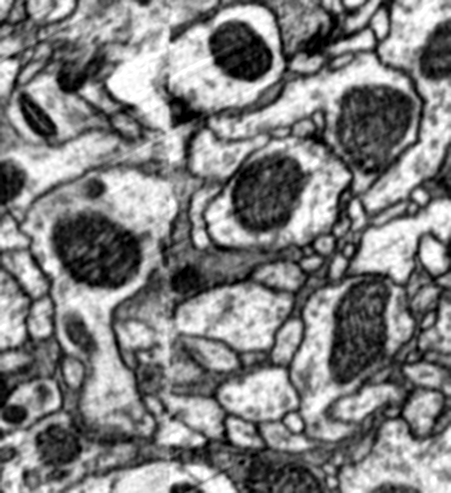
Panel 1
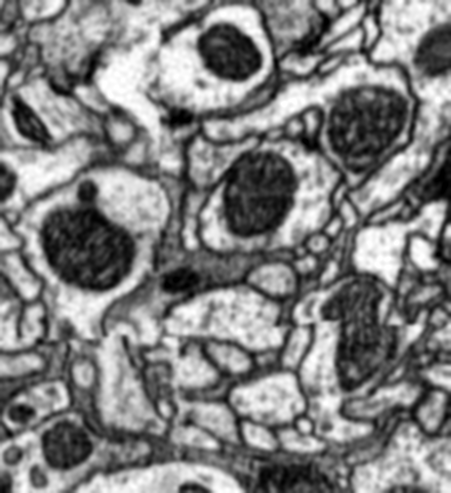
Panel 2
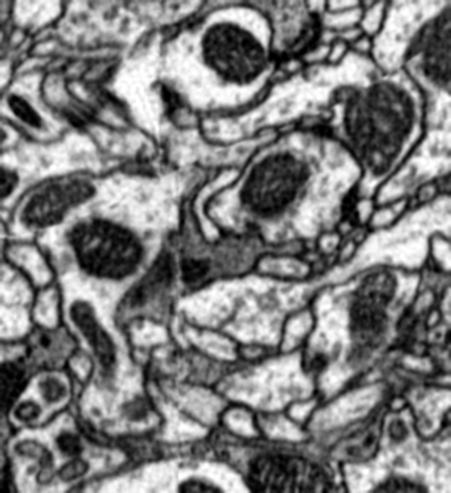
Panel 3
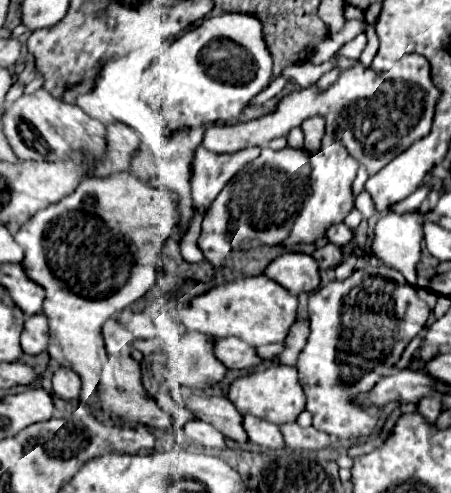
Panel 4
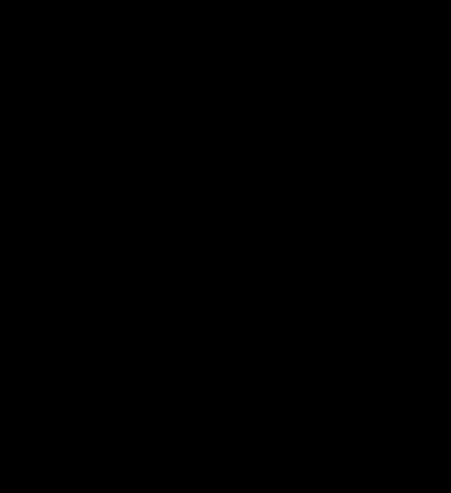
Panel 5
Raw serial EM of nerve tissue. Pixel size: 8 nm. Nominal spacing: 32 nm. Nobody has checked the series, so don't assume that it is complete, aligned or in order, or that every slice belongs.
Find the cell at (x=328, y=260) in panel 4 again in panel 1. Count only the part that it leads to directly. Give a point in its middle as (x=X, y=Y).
(x=310, y=265)

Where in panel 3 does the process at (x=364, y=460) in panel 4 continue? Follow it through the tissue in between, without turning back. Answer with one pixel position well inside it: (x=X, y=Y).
(x=434, y=492)

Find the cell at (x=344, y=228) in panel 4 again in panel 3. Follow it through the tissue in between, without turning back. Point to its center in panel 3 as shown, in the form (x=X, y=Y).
(x=329, y=242)

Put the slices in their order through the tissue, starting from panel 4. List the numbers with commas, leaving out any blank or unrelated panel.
4, 2, 1, 3

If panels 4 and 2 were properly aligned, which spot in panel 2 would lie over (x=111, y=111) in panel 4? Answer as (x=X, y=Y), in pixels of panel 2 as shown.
(x=111, y=102)

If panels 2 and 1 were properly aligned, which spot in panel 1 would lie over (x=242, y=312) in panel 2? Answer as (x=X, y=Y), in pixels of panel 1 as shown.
(x=251, y=312)

